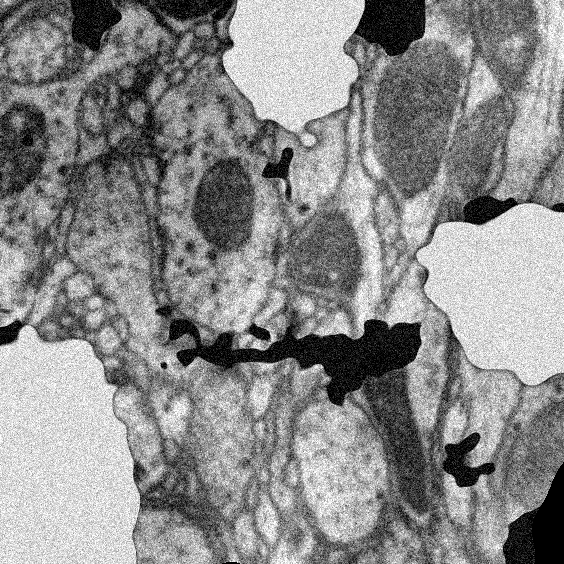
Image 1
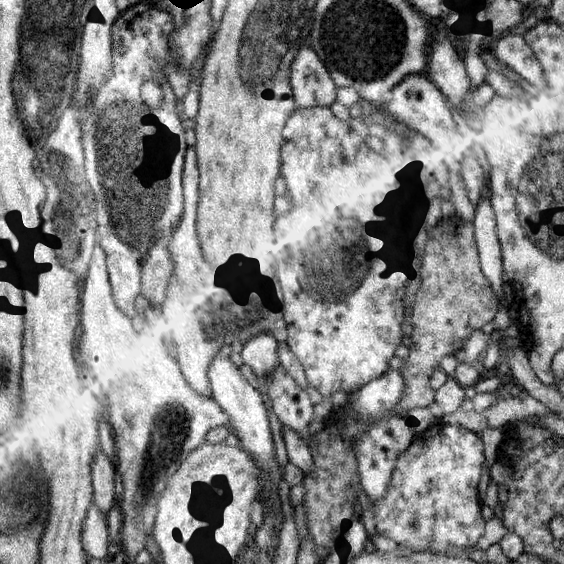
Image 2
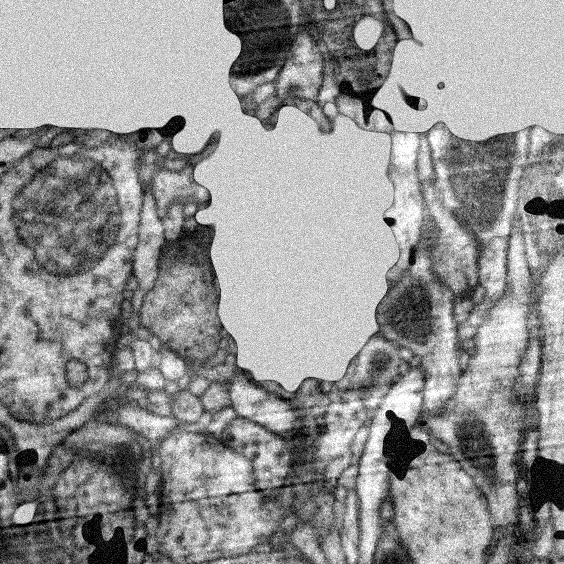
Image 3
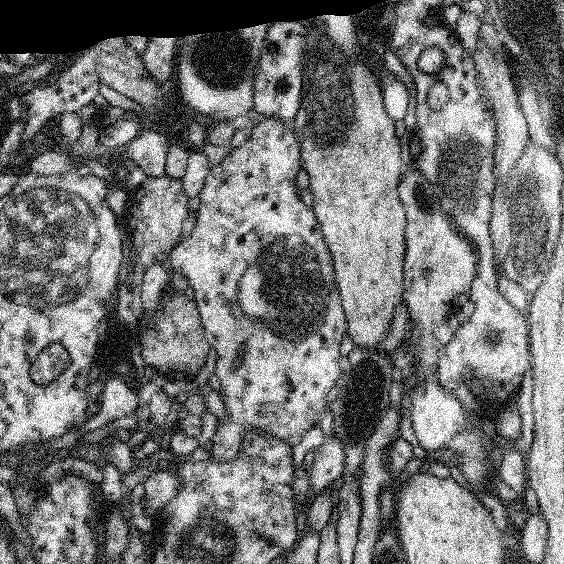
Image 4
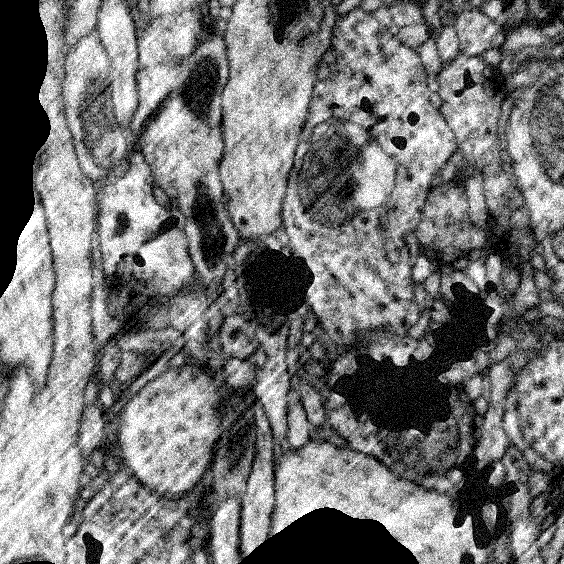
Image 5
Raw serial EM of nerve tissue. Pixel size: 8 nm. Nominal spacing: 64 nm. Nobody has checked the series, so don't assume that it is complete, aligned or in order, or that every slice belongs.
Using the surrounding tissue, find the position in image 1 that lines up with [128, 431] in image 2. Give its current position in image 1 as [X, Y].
[427, 393]

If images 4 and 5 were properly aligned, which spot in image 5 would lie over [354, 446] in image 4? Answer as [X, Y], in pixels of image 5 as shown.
[273, 329]

